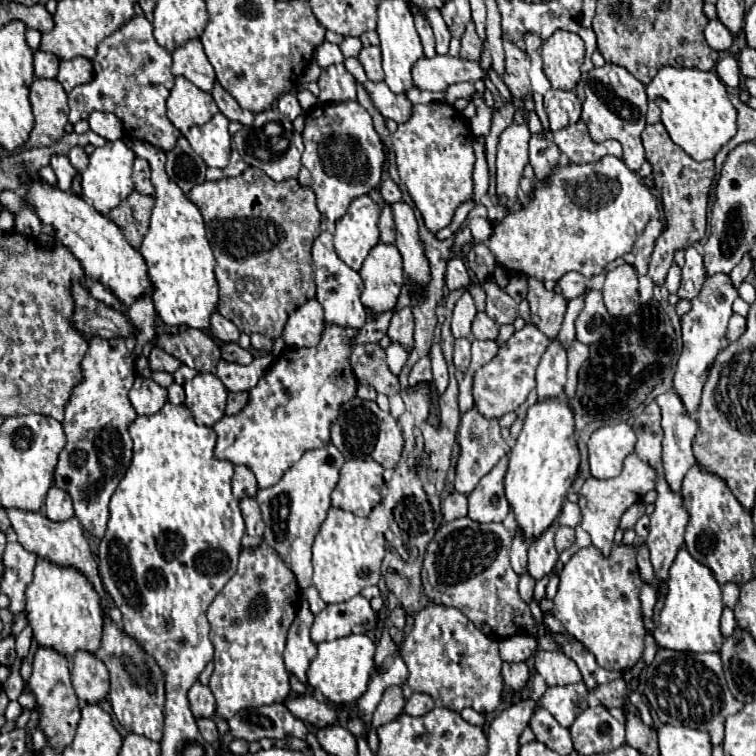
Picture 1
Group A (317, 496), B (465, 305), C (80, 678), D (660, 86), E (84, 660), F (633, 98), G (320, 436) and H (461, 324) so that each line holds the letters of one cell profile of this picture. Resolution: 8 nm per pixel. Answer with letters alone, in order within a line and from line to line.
A
B H
C E
D
F
G

